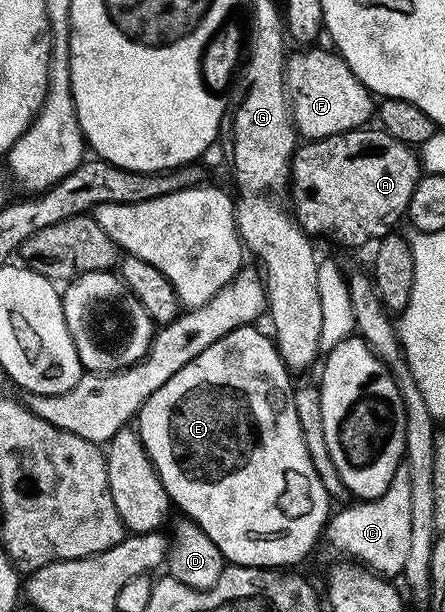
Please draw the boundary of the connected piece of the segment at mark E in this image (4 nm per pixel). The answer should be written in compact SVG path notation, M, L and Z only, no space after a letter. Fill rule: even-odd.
M248 325L246 327L237 327L233 329L232 332L226 333L225 336L221 337L220 340L213 342L200 356L193 358L189 361L187 365L183 368L178 369L177 373L173 377L169 378L169 381L165 381L165 385L161 385L159 389L145 401L144 405L137 414L137 430L141 441L145 445L147 450L147 455L153 462L155 462L155 468L157 473L161 477L163 482L163 487L167 491L167 495L170 497L172 504L176 508L183 507L182 514L186 518L191 519L197 524L197 526L205 532L209 537L209 541L213 541L213 545L217 545L217 549L221 549L224 560L228 564L234 565L236 567L269 567L272 569L287 569L292 565L291 563L299 563L311 550L315 547L315 542L321 539L324 534L325 528L329 522L329 510L327 511L327 506L329 506L329 500L327 494L325 493L325 485L321 485L321 477L317 477L317 469L313 469L313 461L309 461L309 449L305 449L305 437L301 437L301 425L297 421L297 409L295 408L295 392L293 390L293 382L291 383L292 376L289 374L289 368L283 364L283 359L279 355L279 349L275 346L274 342L270 338L267 339L258 331L258 326Z

